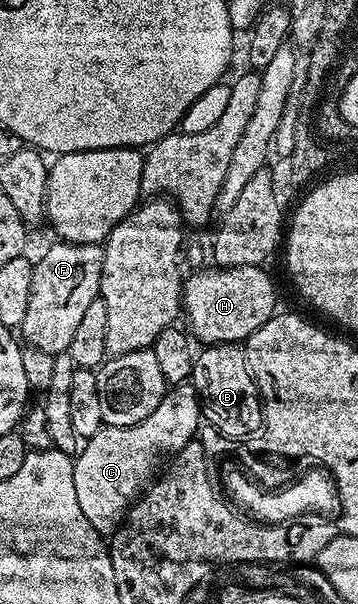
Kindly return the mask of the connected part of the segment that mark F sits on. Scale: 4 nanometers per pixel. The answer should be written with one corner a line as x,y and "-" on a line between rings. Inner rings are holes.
62,239
54,243
40,255
39,262
34,262
29,307
25,307
21,332
30,348
56,354
66,353
89,303
99,296
103,245
74,245

